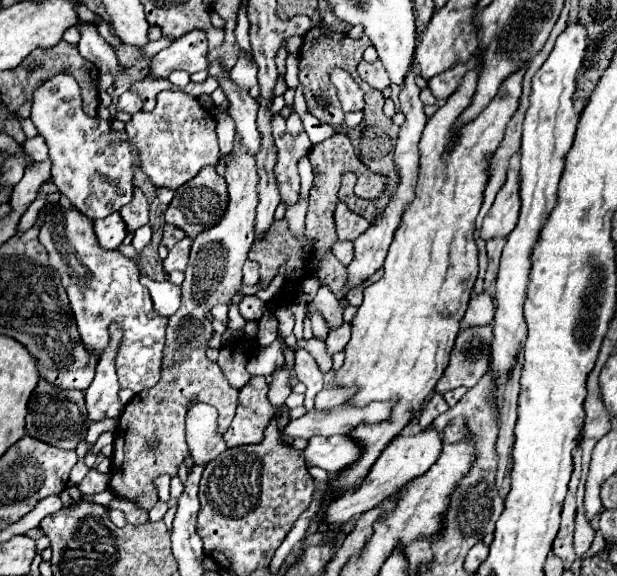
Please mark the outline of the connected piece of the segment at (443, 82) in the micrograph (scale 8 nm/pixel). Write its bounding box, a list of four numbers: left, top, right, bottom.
[428,62,468,100]

